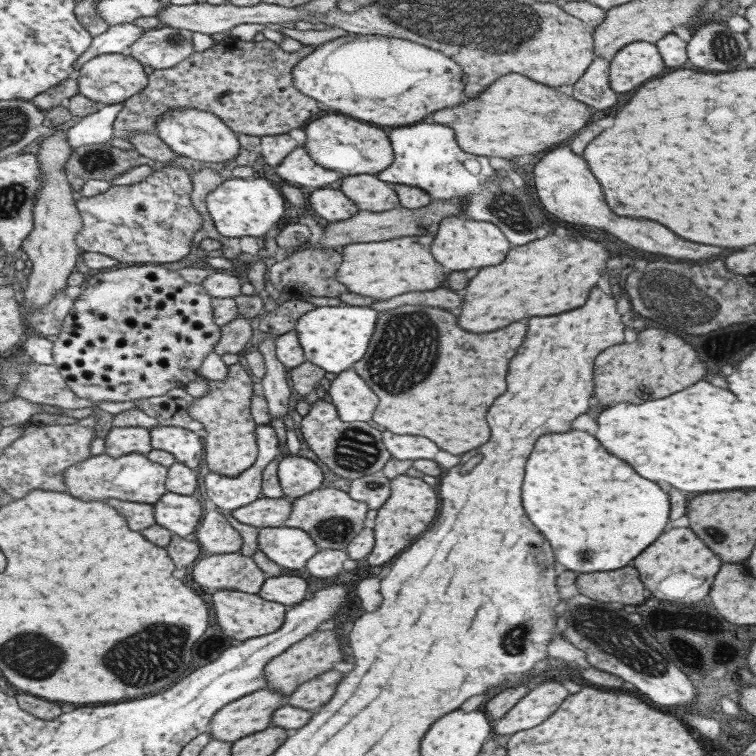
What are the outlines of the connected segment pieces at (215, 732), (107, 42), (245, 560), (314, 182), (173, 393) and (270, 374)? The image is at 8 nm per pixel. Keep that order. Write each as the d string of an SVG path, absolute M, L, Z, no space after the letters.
M263 688L246 694L212 714L209 735L212 740L233 743L270 726L271 713L286 704L287 696Z
M131 22L107 26L105 32L92 37L87 50L83 50L80 58L73 62L73 70L79 69L86 60L100 54L124 53L142 32L143 29Z
M239 552L202 555L191 570L193 582L211 590L236 590L257 594L266 579L252 558Z
M297 146L279 165L274 166L273 170L281 182L305 192L322 189L341 178L339 173L314 164L301 146Z
M173 388L168 390L163 396L143 398L133 402L139 410L147 416L157 420L159 426L178 426L186 428L196 433L200 438L204 438L203 425L193 420L187 408L191 407L194 399L183 388Z
M265 334L265 338L258 342L257 351L261 352L265 363L265 374L261 378L261 392L267 403L267 414L270 420L267 424L276 427L280 432L281 418L288 413L287 403L292 391L289 390L285 379L286 369L275 356L275 337L275 335Z

